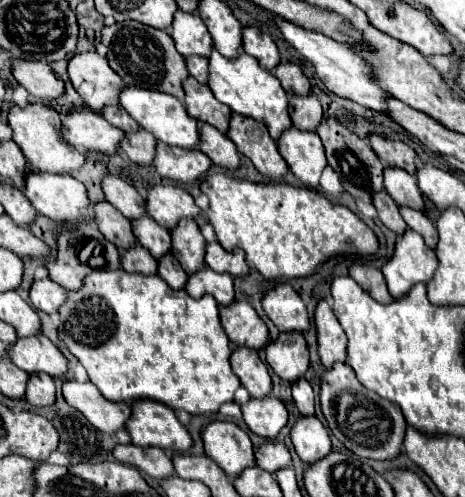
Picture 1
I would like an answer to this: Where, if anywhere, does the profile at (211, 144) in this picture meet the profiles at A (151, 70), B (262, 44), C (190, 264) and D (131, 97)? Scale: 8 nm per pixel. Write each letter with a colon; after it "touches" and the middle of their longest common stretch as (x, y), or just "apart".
A: apart
B: apart
C: apart
D: touches (199, 135)

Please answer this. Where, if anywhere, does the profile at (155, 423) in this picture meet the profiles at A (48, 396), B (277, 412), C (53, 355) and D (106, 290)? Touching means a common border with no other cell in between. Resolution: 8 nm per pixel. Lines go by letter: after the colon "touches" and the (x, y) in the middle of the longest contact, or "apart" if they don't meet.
A: apart
B: apart
C: apart
D: touches (155, 402)

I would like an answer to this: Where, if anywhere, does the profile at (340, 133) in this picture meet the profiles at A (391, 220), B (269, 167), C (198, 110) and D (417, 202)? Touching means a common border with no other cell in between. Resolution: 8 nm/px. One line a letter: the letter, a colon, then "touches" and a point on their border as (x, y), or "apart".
A: touches (376, 194)
B: apart
C: apart
D: touches (382, 179)

